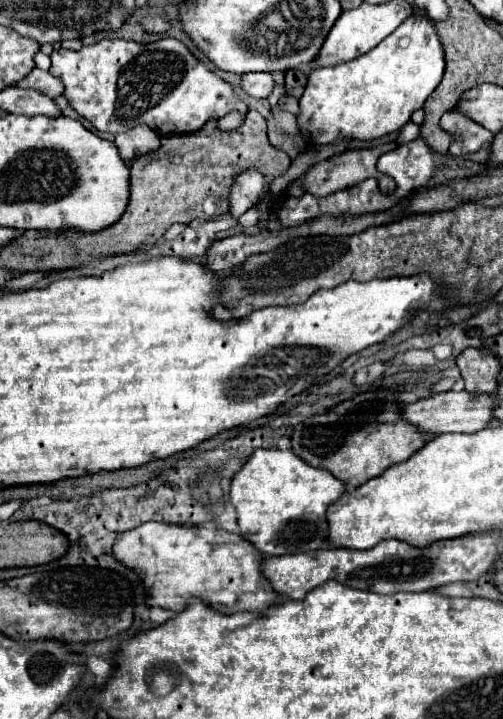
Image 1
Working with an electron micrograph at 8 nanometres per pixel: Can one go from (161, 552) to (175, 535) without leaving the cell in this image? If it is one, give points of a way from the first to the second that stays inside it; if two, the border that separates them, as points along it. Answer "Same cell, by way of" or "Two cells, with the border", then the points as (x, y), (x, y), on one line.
Same cell, by way of (164, 546)

